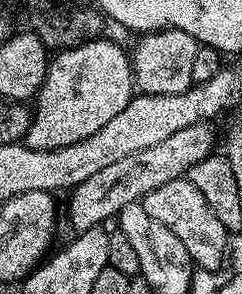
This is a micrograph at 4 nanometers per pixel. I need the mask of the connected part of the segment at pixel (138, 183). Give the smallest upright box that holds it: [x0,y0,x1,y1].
[68,121,214,232]

